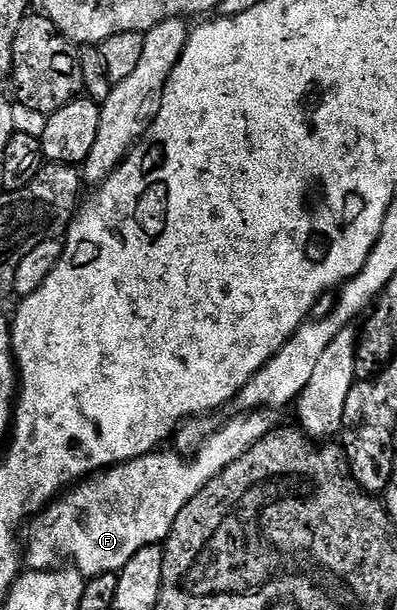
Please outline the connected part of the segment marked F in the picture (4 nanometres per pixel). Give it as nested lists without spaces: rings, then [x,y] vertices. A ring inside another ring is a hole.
[[[249,412],[246,413],[244,416],[237,416],[241,418],[231,419],[230,422],[227,423],[226,426],[222,428],[222,430],[221,427],[214,429],[213,433],[210,434],[209,437],[206,438],[205,441],[202,442],[201,445],[197,447],[195,453],[192,456],[186,456],[184,453],[181,452],[172,452],[173,454],[161,454],[162,452],[154,452],[151,454],[144,454],[144,456],[142,456],[141,458],[132,458],[130,462],[121,462],[117,466],[110,466],[108,470],[102,470],[98,473],[90,474],[88,478],[76,483],[76,485],[74,485],[72,488],[66,489],[64,493],[60,495],[60,497],[50,502],[49,505],[45,507],[42,513],[36,515],[35,521],[32,523],[32,525],[34,524],[34,526],[31,527],[29,530],[29,542],[27,538],[27,541],[24,543],[23,546],[24,565],[28,567],[29,570],[52,570],[54,568],[60,567],[62,563],[64,563],[61,562],[64,560],[64,558],[70,558],[70,560],[73,561],[70,563],[72,563],[72,565],[76,567],[76,569],[80,570],[81,573],[85,575],[86,579],[98,578],[100,574],[117,574],[119,571],[121,571],[124,568],[124,566],[126,566],[127,563],[129,563],[129,561],[131,560],[131,556],[135,556],[135,552],[143,552],[143,548],[147,548],[148,546],[156,546],[158,544],[164,543],[165,539],[168,538],[169,533],[171,532],[171,528],[175,524],[175,516],[179,516],[179,512],[183,512],[183,508],[187,508],[187,504],[190,502],[190,500],[193,499],[195,495],[197,495],[198,492],[202,490],[202,488],[204,488],[204,486],[208,484],[208,482],[211,481],[215,476],[219,476],[219,472],[223,472],[223,468],[227,468],[227,464],[235,464],[235,460],[239,460],[239,456],[243,456],[243,452],[247,452],[247,448],[251,448],[255,444],[259,444],[259,440],[263,440],[263,436],[267,436],[267,432],[271,432],[272,430],[275,429],[275,421],[273,422],[272,416],[274,417],[274,415],[269,412]]]

